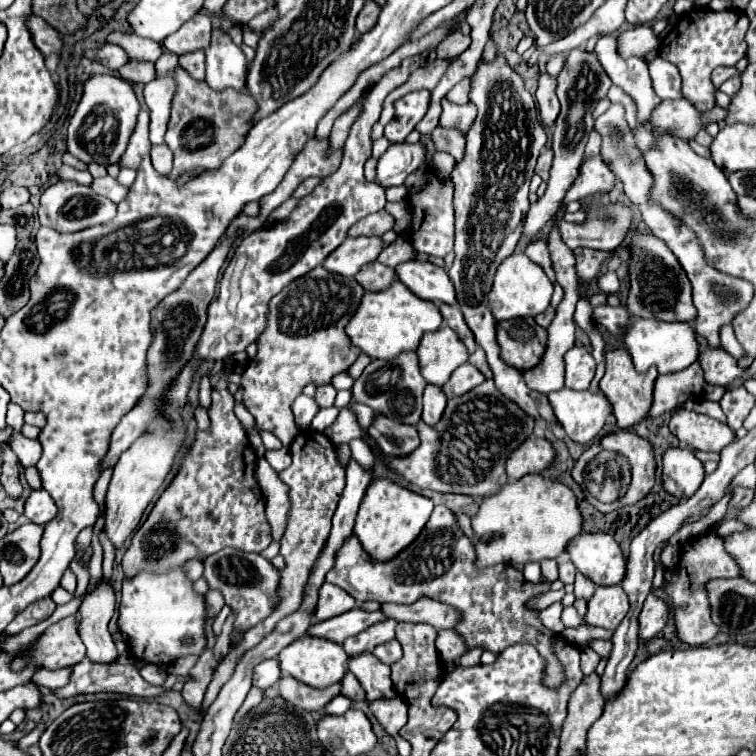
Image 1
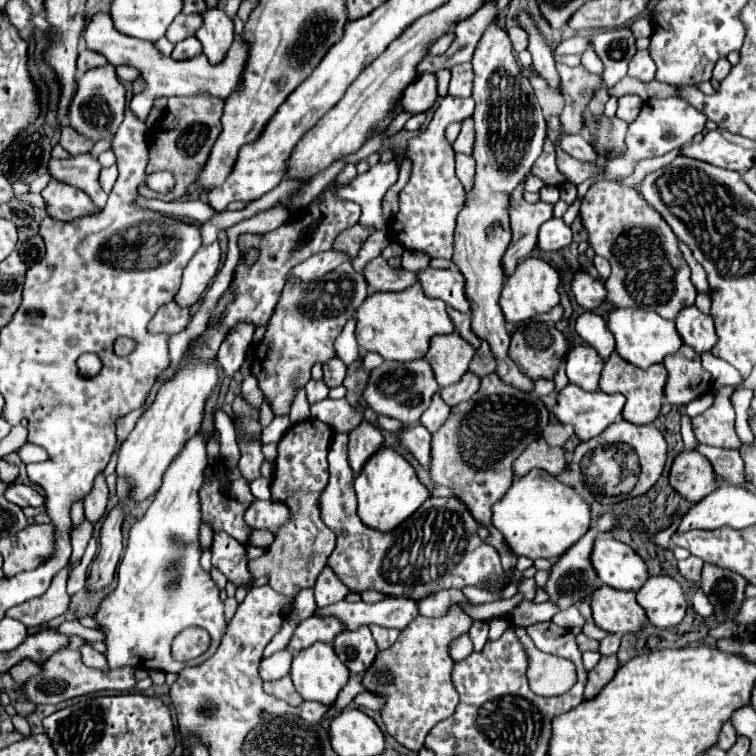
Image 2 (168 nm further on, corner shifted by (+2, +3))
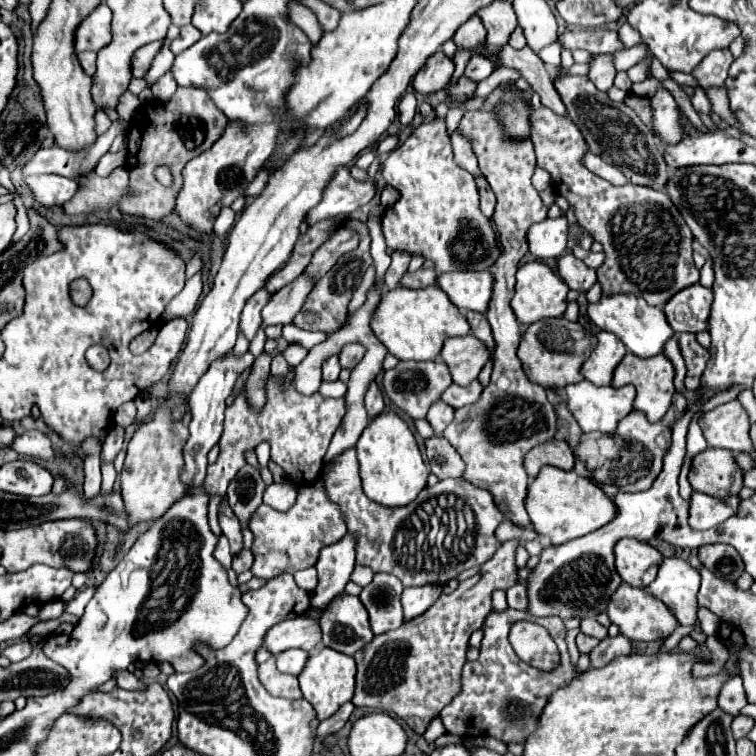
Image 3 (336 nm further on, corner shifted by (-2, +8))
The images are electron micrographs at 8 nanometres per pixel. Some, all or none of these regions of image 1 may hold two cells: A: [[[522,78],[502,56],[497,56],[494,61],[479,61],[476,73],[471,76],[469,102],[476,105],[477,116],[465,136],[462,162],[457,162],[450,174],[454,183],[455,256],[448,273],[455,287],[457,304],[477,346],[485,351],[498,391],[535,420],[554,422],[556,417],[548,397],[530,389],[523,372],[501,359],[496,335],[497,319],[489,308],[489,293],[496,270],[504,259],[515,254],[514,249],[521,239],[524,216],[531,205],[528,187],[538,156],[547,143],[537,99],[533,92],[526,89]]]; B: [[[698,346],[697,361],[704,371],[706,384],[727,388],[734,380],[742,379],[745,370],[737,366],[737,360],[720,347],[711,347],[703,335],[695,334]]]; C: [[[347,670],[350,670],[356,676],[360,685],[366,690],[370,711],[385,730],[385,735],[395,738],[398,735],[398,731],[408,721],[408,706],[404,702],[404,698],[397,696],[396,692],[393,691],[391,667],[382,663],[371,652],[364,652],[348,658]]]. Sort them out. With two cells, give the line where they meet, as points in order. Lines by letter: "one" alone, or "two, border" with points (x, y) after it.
A: one
B: one
C: two, border (397, 696), (379, 697), (368, 702)

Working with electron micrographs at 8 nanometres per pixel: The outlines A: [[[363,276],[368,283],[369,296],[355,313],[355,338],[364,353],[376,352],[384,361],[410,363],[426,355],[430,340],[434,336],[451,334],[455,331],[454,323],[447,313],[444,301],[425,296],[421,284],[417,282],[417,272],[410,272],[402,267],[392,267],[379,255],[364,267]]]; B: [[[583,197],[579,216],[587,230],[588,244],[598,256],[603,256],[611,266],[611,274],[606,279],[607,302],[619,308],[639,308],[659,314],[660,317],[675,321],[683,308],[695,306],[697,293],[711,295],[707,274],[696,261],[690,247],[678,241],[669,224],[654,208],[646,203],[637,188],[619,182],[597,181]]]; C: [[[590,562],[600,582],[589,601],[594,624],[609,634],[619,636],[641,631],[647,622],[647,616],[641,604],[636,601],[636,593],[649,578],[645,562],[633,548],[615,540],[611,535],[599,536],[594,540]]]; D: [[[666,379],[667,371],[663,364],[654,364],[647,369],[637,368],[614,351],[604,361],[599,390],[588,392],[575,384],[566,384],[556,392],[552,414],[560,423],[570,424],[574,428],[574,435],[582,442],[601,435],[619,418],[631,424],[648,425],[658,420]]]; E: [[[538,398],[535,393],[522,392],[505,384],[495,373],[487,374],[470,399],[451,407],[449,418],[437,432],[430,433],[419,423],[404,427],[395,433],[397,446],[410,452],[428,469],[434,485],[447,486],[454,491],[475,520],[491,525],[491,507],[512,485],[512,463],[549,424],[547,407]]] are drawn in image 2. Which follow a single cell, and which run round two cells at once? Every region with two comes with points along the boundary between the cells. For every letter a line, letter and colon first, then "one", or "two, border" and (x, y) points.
A: two, border (416, 281), (401, 290), (369, 292)
B: two, border (680, 242), (678, 249), (689, 267), (690, 281), (697, 292)
C: two, border (600, 584), (606, 584), (617, 589), (629, 589), (635, 593)
D: two, border (599, 389), (606, 393), (619, 392), (625, 398), (620, 417)
E: two, border (431, 433), (429, 451), (428, 468)

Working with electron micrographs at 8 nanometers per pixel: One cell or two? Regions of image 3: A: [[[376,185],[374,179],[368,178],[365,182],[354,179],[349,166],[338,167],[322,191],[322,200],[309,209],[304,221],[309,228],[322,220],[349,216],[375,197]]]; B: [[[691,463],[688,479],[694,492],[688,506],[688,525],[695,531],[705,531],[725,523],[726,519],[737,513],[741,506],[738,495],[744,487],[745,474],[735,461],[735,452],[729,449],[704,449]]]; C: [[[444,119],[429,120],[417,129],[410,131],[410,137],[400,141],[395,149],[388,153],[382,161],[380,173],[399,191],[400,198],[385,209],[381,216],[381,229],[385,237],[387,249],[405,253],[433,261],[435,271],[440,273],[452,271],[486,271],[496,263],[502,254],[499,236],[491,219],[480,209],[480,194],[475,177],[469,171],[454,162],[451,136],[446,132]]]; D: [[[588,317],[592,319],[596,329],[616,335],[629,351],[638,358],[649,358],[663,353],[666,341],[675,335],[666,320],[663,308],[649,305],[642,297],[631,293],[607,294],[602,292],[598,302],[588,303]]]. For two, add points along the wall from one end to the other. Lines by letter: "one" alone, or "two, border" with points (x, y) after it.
A: one
B: two, border (694, 491), (703, 492), (717, 498), (734, 494), (737, 496)
C: one
D: one

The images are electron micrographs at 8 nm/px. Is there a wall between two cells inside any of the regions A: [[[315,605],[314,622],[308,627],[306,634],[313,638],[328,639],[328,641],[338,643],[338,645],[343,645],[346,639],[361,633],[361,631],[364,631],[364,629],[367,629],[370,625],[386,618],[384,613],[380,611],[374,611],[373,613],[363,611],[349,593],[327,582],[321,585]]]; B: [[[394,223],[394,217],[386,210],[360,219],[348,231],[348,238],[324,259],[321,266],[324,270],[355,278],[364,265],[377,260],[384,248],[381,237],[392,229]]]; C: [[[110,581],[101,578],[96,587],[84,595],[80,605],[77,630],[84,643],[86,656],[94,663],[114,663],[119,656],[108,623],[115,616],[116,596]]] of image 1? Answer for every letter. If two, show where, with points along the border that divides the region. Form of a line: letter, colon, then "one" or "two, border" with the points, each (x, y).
A: two, border (357, 606), (329, 618), (314, 621)
B: two, border (348, 238), (360, 236), (380, 238)
C: one

